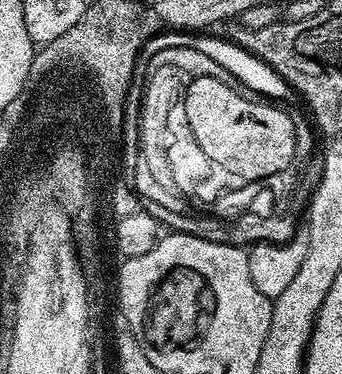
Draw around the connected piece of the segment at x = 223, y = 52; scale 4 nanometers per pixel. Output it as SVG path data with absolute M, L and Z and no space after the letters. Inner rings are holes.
M165 29L162 30L162 32L162 35L160 35L160 33L154 33L143 45L140 53L142 60L147 61L155 53L159 53L163 49L190 47L191 49L196 49L198 53L204 53L206 57L211 57L211 61L215 61L215 65L222 66L226 76L228 76L230 80L238 79L238 81L233 81L240 84L246 92L254 91L254 93L249 92L254 96L264 97L266 100L276 101L281 105L289 105L285 103L289 103L292 99L295 99L295 92L293 88L290 87L289 82L283 77L279 77L279 73L275 73L275 69L271 69L271 65L267 65L258 55L252 55L247 49L243 49L230 38L222 37L222 39L220 39L219 36L213 35L217 33L186 33L172 29Z

